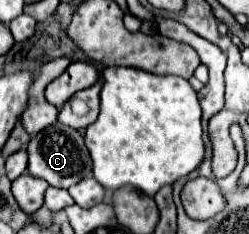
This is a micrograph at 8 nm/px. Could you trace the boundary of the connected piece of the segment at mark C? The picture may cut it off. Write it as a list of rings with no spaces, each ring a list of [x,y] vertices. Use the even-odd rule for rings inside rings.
[[[55,123],[39,131],[31,141],[29,141],[29,167],[27,171],[33,177],[45,179],[53,187],[65,187],[69,189],[71,185],[79,183],[81,179],[91,175],[91,157],[87,153],[87,147],[83,143],[83,135],[67,125]]]

